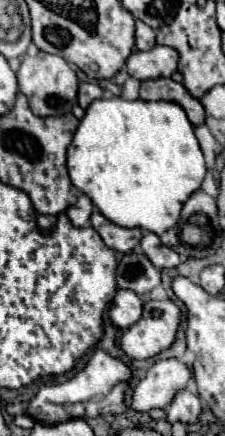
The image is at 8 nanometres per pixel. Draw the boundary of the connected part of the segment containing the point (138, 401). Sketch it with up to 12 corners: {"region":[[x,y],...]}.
{"region":[[178,359],[156,361],[136,383],[134,411],[166,409],[190,369]]}

